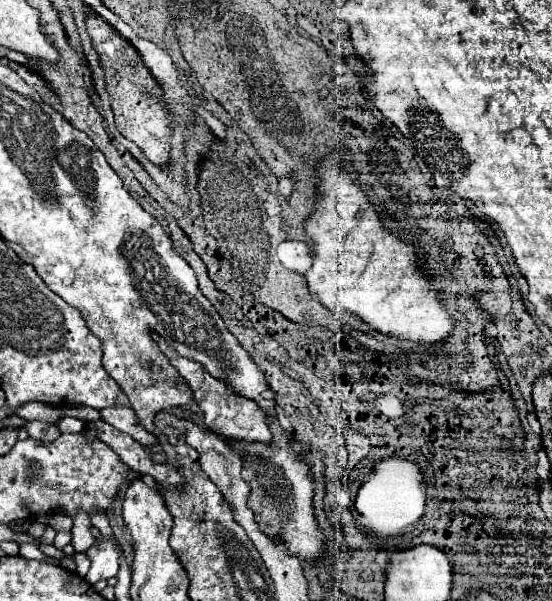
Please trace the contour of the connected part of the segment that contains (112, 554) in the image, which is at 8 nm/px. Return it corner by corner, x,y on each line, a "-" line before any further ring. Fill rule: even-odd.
96,537
94,545
86,551
90,559
90,571
86,575
86,581
94,585
100,579
110,579
116,577
120,571
120,557
122,557
122,545
116,543
110,537

